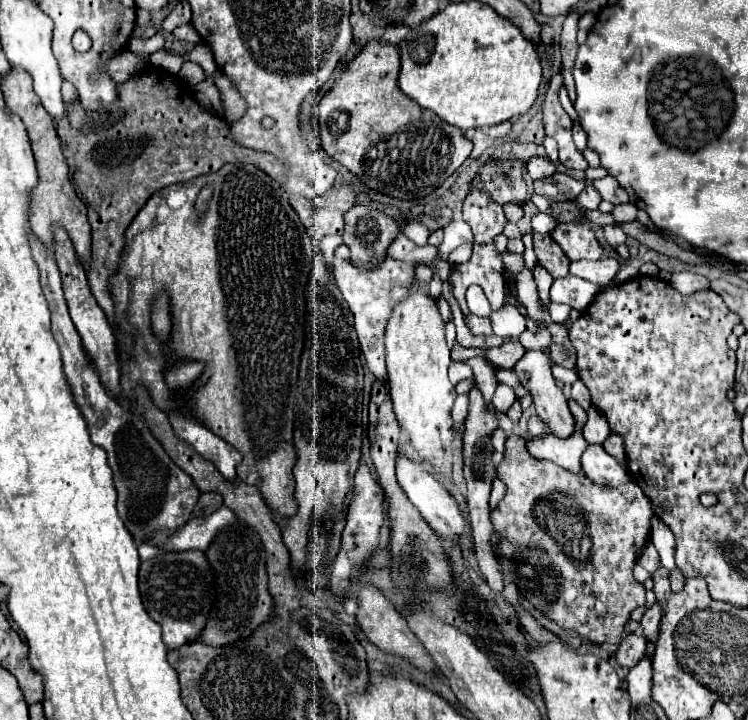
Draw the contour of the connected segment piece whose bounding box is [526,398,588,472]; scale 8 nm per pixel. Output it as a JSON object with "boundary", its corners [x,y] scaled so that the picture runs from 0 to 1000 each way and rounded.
{"boundary":[[[765,553],[759,554],[759,564],[770,583],[770,603],[762,608],[750,610],[735,604],[729,608],[713,607],[706,611],[706,628],[722,639],[738,639],[741,644],[762,653],[778,656],[775,633],[783,624],[783,611],[779,607],[779,593],[785,586],[785,572]]]}

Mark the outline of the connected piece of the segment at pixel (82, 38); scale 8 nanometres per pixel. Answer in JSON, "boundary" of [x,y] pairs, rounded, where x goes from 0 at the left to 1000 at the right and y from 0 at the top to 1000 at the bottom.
{"boundary":[[[104,42],[104,44],[99,47],[96,61],[99,61],[99,67],[102,67],[104,72],[115,72],[115,69],[120,69],[120,64],[123,64],[120,53],[118,53],[118,50],[115,50],[110,42]]]}

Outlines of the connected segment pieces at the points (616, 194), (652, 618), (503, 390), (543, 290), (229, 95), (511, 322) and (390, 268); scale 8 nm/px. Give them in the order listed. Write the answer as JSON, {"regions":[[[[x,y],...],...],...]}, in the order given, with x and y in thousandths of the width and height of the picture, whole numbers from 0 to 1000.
{"regions":[[[[810,244],[805,250],[794,250],[791,256],[802,267],[805,278],[813,278],[818,283],[829,283],[829,278],[840,278],[840,269],[834,267],[834,261],[818,244]]],[[[874,836],[874,839],[864,847],[864,853],[858,856],[858,861],[856,861],[856,869],[858,869],[858,875],[861,875],[861,883],[864,883],[866,889],[872,889],[872,892],[874,892],[877,883],[880,883],[882,858],[885,858],[885,844],[882,844],[880,836]]],[[[666,533],[663,544],[660,544],[660,553],[658,553],[658,567],[660,567],[663,575],[676,572],[684,564],[687,556],[690,556],[687,542],[682,536],[676,536],[676,533]]],[[[722,367],[714,372],[714,389],[717,389],[717,397],[719,397],[719,408],[722,408],[722,419],[725,419],[725,428],[733,431],[735,425],[735,414],[733,414],[733,403],[735,403],[735,394],[738,394],[738,383],[733,375],[727,375]]],[[[289,100],[286,111],[289,111],[289,119],[291,119],[294,131],[297,131],[297,144],[299,144],[299,150],[302,150],[302,164],[305,164],[305,169],[318,167],[318,164],[326,158],[326,153],[329,153],[326,139],[318,133],[316,122],[307,117],[307,111],[305,111],[297,100]]],[[[674,422],[668,431],[655,436],[660,464],[674,469],[674,467],[687,467],[687,461],[701,461],[703,458],[703,444],[695,439],[693,428],[684,422]]],[[[516,358],[508,369],[495,375],[479,375],[468,367],[468,361],[447,361],[447,389],[455,400],[465,428],[473,436],[473,456],[481,472],[481,486],[489,497],[492,514],[513,528],[516,525],[516,503],[513,503],[513,456],[516,444],[524,433],[524,425],[545,408],[545,397],[553,389],[553,367],[535,364],[527,358]]]]}

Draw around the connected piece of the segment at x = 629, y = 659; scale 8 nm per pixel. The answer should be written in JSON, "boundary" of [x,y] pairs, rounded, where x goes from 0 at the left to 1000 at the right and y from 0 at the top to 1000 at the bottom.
{"boundary":[[[837,881],[834,889],[829,892],[829,900],[824,906],[824,917],[832,928],[845,928],[850,925],[850,919],[856,919],[856,914],[864,908],[864,886],[850,881]]]}

